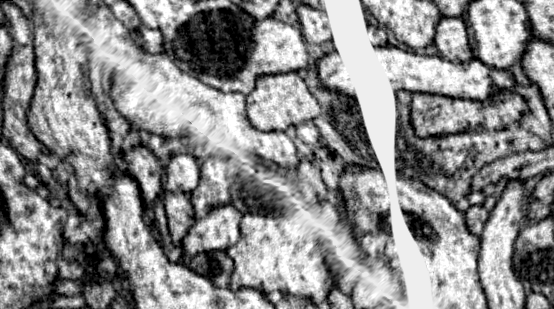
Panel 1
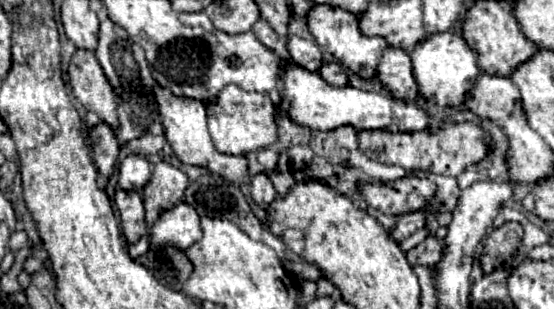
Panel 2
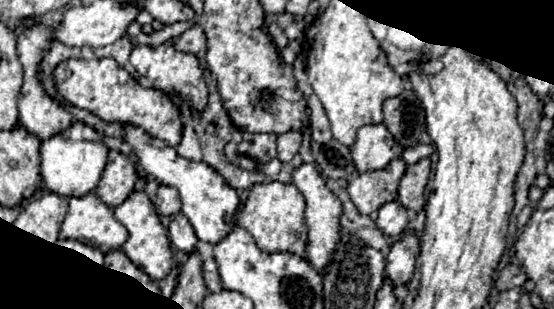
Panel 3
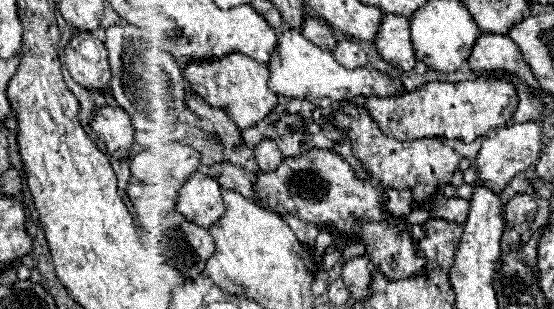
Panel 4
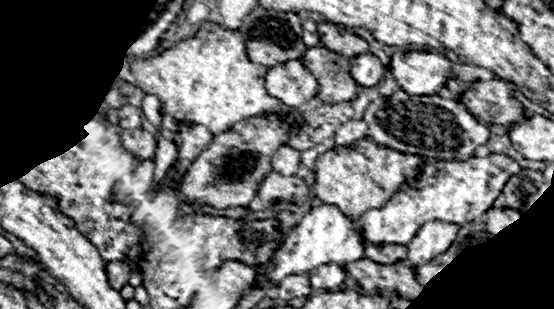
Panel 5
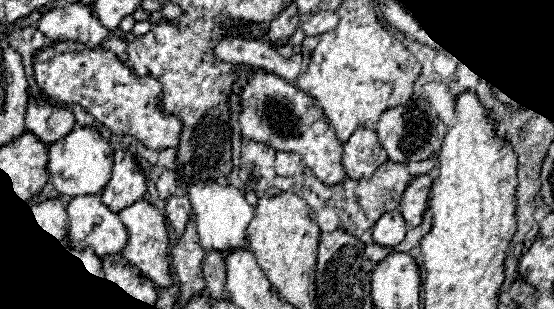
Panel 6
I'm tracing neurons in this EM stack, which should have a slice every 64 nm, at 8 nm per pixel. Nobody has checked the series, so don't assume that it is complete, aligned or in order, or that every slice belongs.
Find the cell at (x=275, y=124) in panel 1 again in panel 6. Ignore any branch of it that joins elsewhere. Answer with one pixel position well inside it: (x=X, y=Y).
(x=283, y=236)

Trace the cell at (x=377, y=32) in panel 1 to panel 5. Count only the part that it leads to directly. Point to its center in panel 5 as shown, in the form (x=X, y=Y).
(x=291, y=287)

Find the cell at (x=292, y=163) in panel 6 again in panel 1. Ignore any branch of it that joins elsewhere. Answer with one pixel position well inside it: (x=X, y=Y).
(x=311, y=182)

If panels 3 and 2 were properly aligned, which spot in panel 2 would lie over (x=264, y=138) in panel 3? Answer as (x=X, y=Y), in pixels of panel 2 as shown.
(x=284, y=179)

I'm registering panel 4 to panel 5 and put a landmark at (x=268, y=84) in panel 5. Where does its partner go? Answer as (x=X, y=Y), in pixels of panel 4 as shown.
(x=220, y=214)

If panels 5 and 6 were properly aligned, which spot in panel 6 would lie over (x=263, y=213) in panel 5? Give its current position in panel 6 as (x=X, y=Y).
(x=233, y=145)

